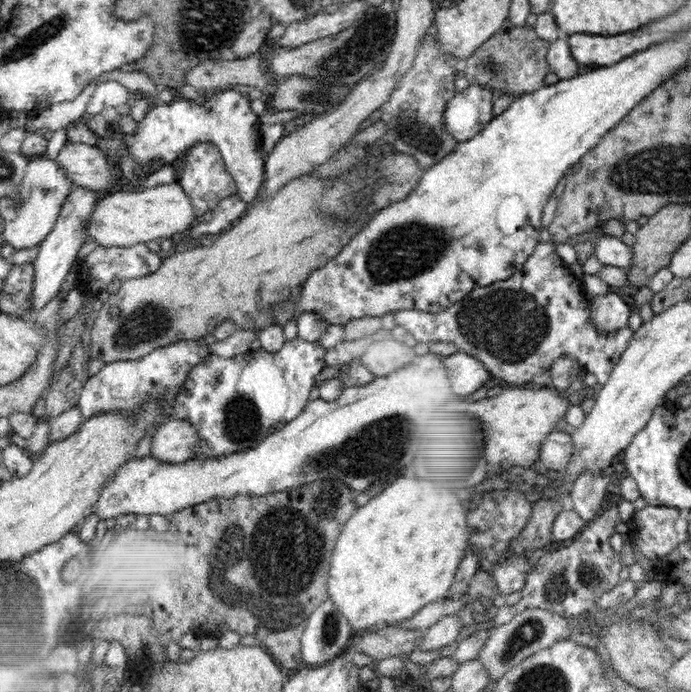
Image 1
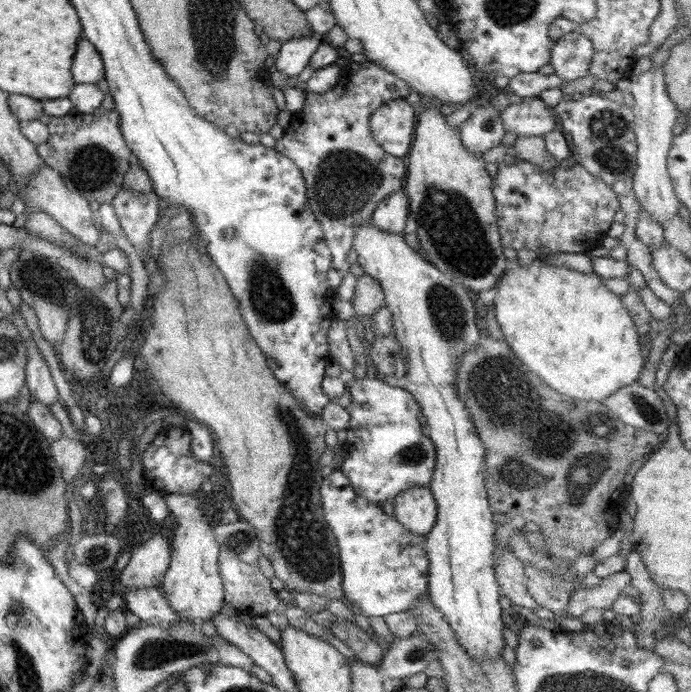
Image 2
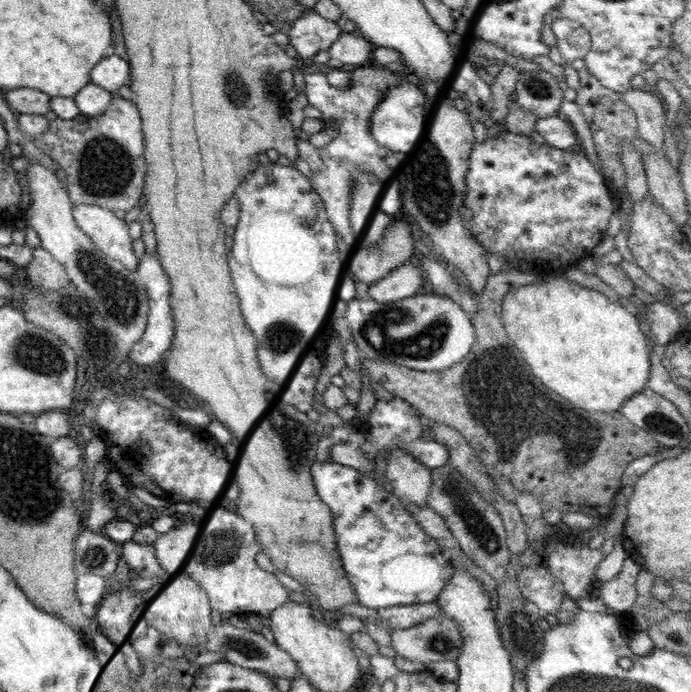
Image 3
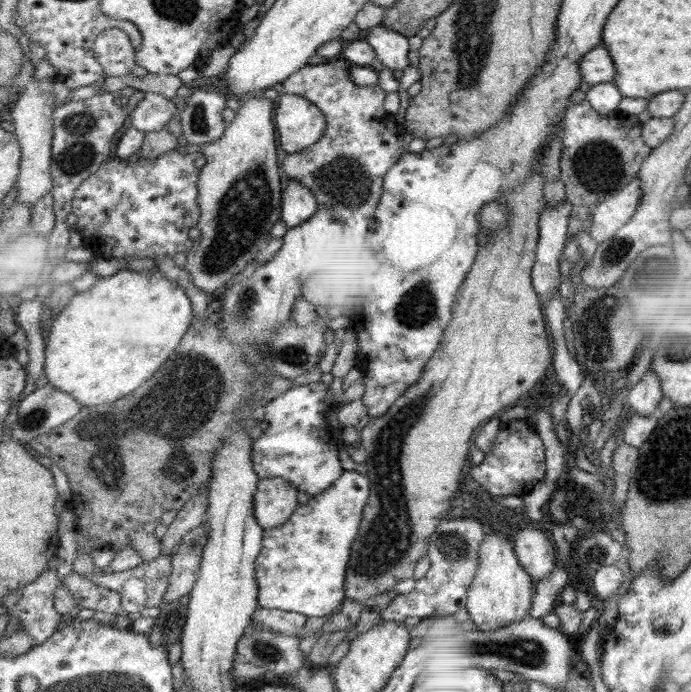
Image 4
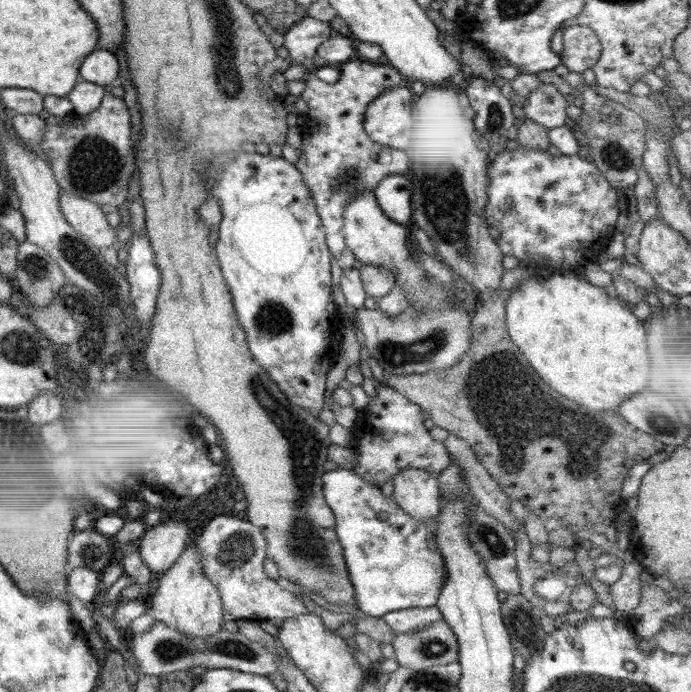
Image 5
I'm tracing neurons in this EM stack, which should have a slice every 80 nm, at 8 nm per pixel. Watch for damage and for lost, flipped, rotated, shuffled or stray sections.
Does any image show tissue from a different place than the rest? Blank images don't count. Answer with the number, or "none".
none

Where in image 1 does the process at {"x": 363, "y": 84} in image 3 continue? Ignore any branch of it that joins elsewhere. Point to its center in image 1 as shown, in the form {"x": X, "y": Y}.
{"x": 518, "y": 327}

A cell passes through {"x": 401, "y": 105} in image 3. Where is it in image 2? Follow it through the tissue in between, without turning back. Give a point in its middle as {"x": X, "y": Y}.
{"x": 392, "y": 125}

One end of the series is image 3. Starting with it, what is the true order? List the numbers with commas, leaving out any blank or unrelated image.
3, 5, 4, 2, 1

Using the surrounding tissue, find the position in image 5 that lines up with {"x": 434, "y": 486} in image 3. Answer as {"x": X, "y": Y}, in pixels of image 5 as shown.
{"x": 439, "y": 489}

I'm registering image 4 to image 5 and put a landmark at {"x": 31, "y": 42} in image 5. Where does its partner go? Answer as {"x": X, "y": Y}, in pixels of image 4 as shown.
{"x": 659, "y": 42}

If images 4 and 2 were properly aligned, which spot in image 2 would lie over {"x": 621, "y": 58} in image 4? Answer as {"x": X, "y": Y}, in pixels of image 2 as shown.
{"x": 69, "y": 58}

